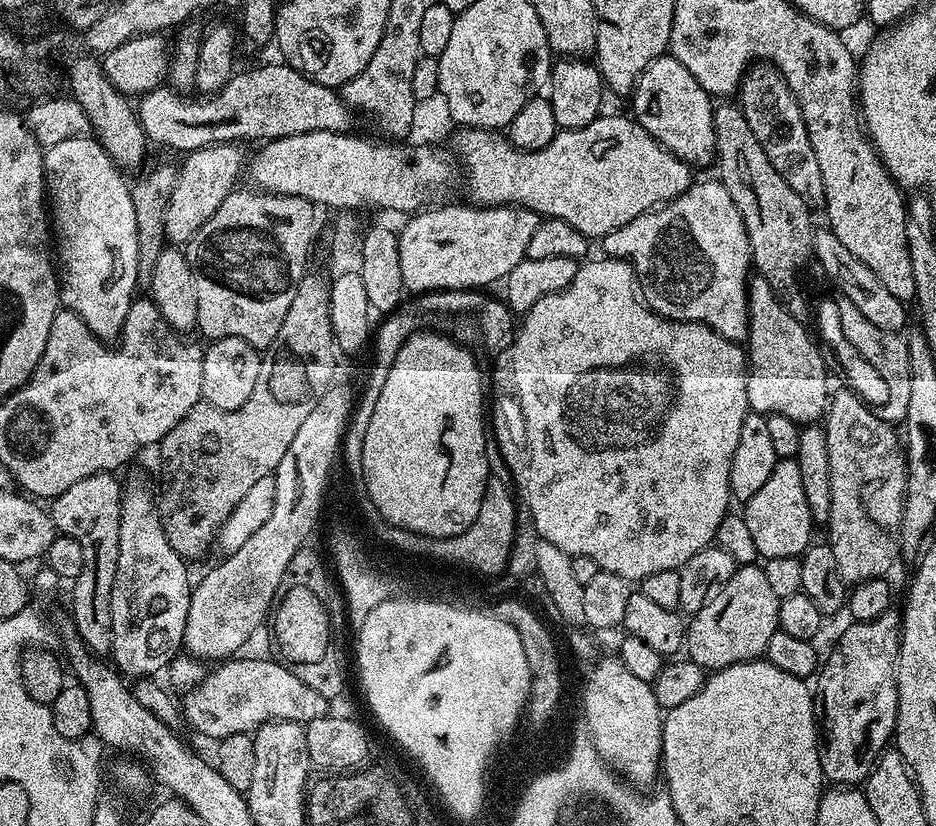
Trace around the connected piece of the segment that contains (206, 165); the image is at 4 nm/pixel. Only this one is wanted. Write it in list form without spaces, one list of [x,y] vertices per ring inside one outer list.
[[[239,143],[215,144],[187,153],[184,161],[179,161],[176,173],[176,185],[172,187],[170,202],[166,206],[164,235],[172,246],[184,246],[206,226],[210,214],[222,206],[231,192],[237,187],[236,179],[242,176],[246,168],[246,155]]]

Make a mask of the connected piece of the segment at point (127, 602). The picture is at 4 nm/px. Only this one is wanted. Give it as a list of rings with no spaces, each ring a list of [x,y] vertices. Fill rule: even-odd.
[[[136,472],[122,484],[122,518],[118,522],[118,570],[114,574],[114,586],[110,590],[110,622],[112,623],[111,663],[117,672],[129,681],[143,677],[155,677],[171,665],[184,647],[186,614],[190,614],[190,598],[194,587],[188,581],[185,557],[179,556],[166,538],[166,530],[160,521],[158,496],[148,485],[142,473]]]

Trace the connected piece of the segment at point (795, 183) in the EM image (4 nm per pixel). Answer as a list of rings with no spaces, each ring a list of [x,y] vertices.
[[[757,62],[744,74],[740,84],[738,103],[742,114],[746,114],[746,123],[754,138],[762,145],[766,158],[770,158],[770,166],[782,174],[786,186],[808,204],[809,209],[820,210],[824,206],[824,187],[822,186],[822,170],[818,166],[818,157],[814,154],[814,146],[810,146],[810,134],[806,130],[806,122],[802,118],[802,110],[784,81],[784,76],[767,62]]]

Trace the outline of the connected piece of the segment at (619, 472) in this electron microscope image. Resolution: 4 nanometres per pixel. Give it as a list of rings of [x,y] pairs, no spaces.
[[[588,258],[580,264],[578,274],[574,274],[574,278],[562,290],[558,290],[554,294],[546,294],[546,298],[538,298],[538,302],[534,302],[534,306],[530,306],[528,312],[523,313],[521,322],[514,332],[512,341],[512,372],[514,386],[517,390],[517,398],[521,402],[522,414],[525,415],[526,434],[529,435],[529,466],[526,481],[528,495],[526,501],[530,506],[533,515],[534,526],[537,527],[537,534],[541,540],[553,543],[558,549],[567,552],[570,557],[589,556],[594,558],[594,562],[598,562],[601,569],[620,575],[629,582],[642,582],[650,574],[654,574],[658,570],[678,570],[686,562],[690,562],[690,558],[694,558],[694,554],[698,554],[698,550],[709,547],[715,541],[716,531],[722,522],[722,518],[729,515],[730,497],[730,466],[734,458],[734,450],[738,450],[738,434],[742,434],[742,422],[748,417],[748,395],[746,394],[746,386],[748,385],[748,361],[746,352],[737,341],[727,340],[716,333],[713,328],[708,328],[704,324],[694,324],[691,320],[668,320],[664,316],[660,316],[657,312],[652,311],[647,303],[638,295],[638,288],[632,285],[634,281],[633,273],[630,271],[630,265],[627,260],[614,260],[611,258],[599,258],[600,260],[592,260]]]

